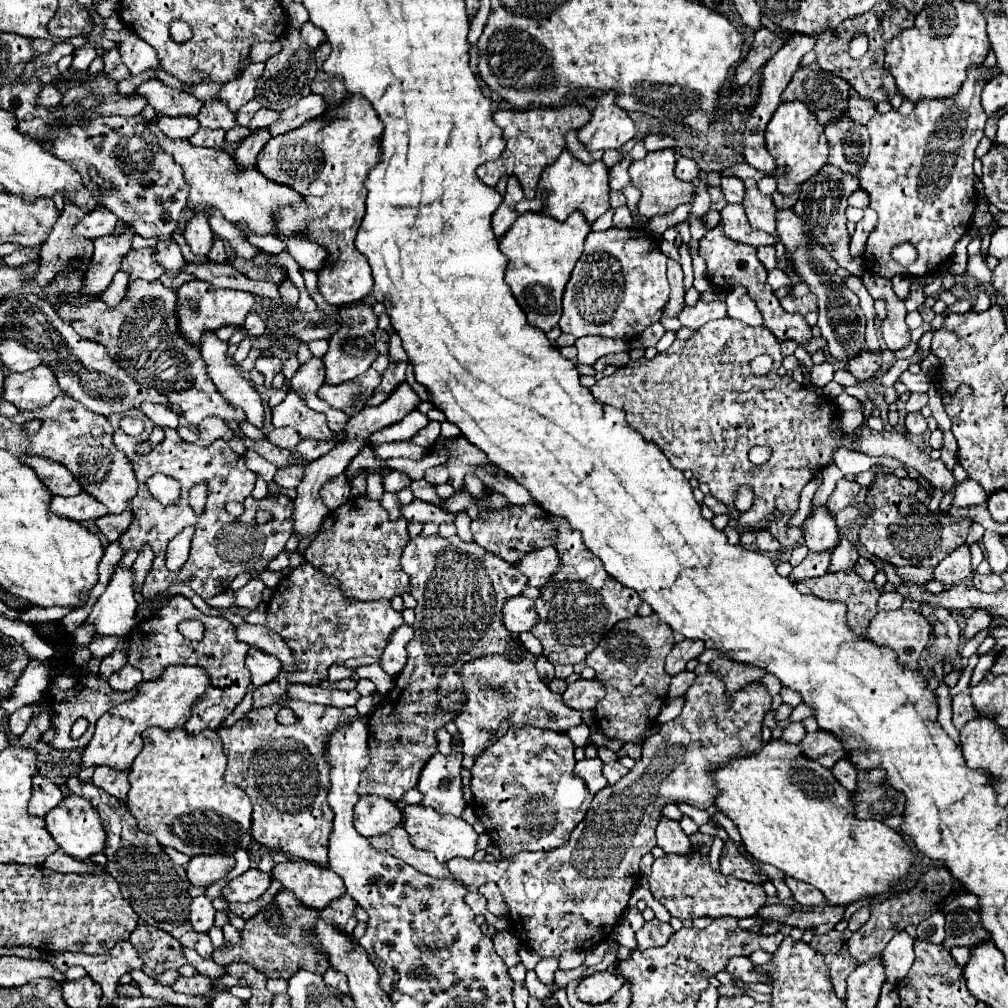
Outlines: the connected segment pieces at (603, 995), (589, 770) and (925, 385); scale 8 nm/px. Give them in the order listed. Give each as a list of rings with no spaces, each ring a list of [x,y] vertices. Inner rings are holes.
[[[597,972],[595,976],[581,980],[581,984],[577,986],[577,996],[587,1004],[603,1004],[611,1000],[611,996],[615,996],[623,982],[625,980],[615,976],[613,972]]]
[[[585,758],[585,760],[581,760],[581,762],[575,764],[577,776],[587,784],[587,788],[589,788],[591,794],[597,794],[601,788],[607,786],[605,776],[601,774],[601,766],[603,766],[603,762],[599,758],[593,758],[593,760]]]
[[[903,372],[903,376],[899,380],[909,388],[909,392],[911,393],[927,393],[929,390],[929,380],[927,380],[927,374],[925,372],[919,372],[919,374]]]

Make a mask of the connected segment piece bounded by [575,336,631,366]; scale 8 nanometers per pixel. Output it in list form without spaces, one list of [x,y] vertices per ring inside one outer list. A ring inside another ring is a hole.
[[[583,336],[577,340],[577,350],[579,350],[579,364],[587,364],[593,366],[601,356],[605,354],[621,352],[621,350],[629,350],[630,342],[615,338],[599,338],[599,336]]]

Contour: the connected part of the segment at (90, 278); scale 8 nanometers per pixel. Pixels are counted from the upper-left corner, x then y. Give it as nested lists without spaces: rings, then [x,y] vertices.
[[[127,230],[123,236],[103,236],[95,238],[95,254],[89,264],[89,270],[83,278],[83,288],[79,290],[79,298],[71,298],[61,292],[61,294],[43,294],[43,300],[47,300],[55,310],[59,304],[69,304],[69,306],[81,306],[87,304],[95,298],[99,298],[109,282],[113,280],[115,272],[119,270],[119,264],[123,256],[131,250],[131,238],[133,230]]]

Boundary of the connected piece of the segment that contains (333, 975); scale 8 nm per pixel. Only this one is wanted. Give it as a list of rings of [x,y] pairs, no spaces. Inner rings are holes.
[[[329,968],[329,970],[323,974],[323,978],[325,978],[325,982],[327,982],[327,984],[331,984],[331,986],[339,988],[341,992],[347,992],[347,980],[345,980],[345,974],[341,974],[341,972],[337,972],[337,970]]]

